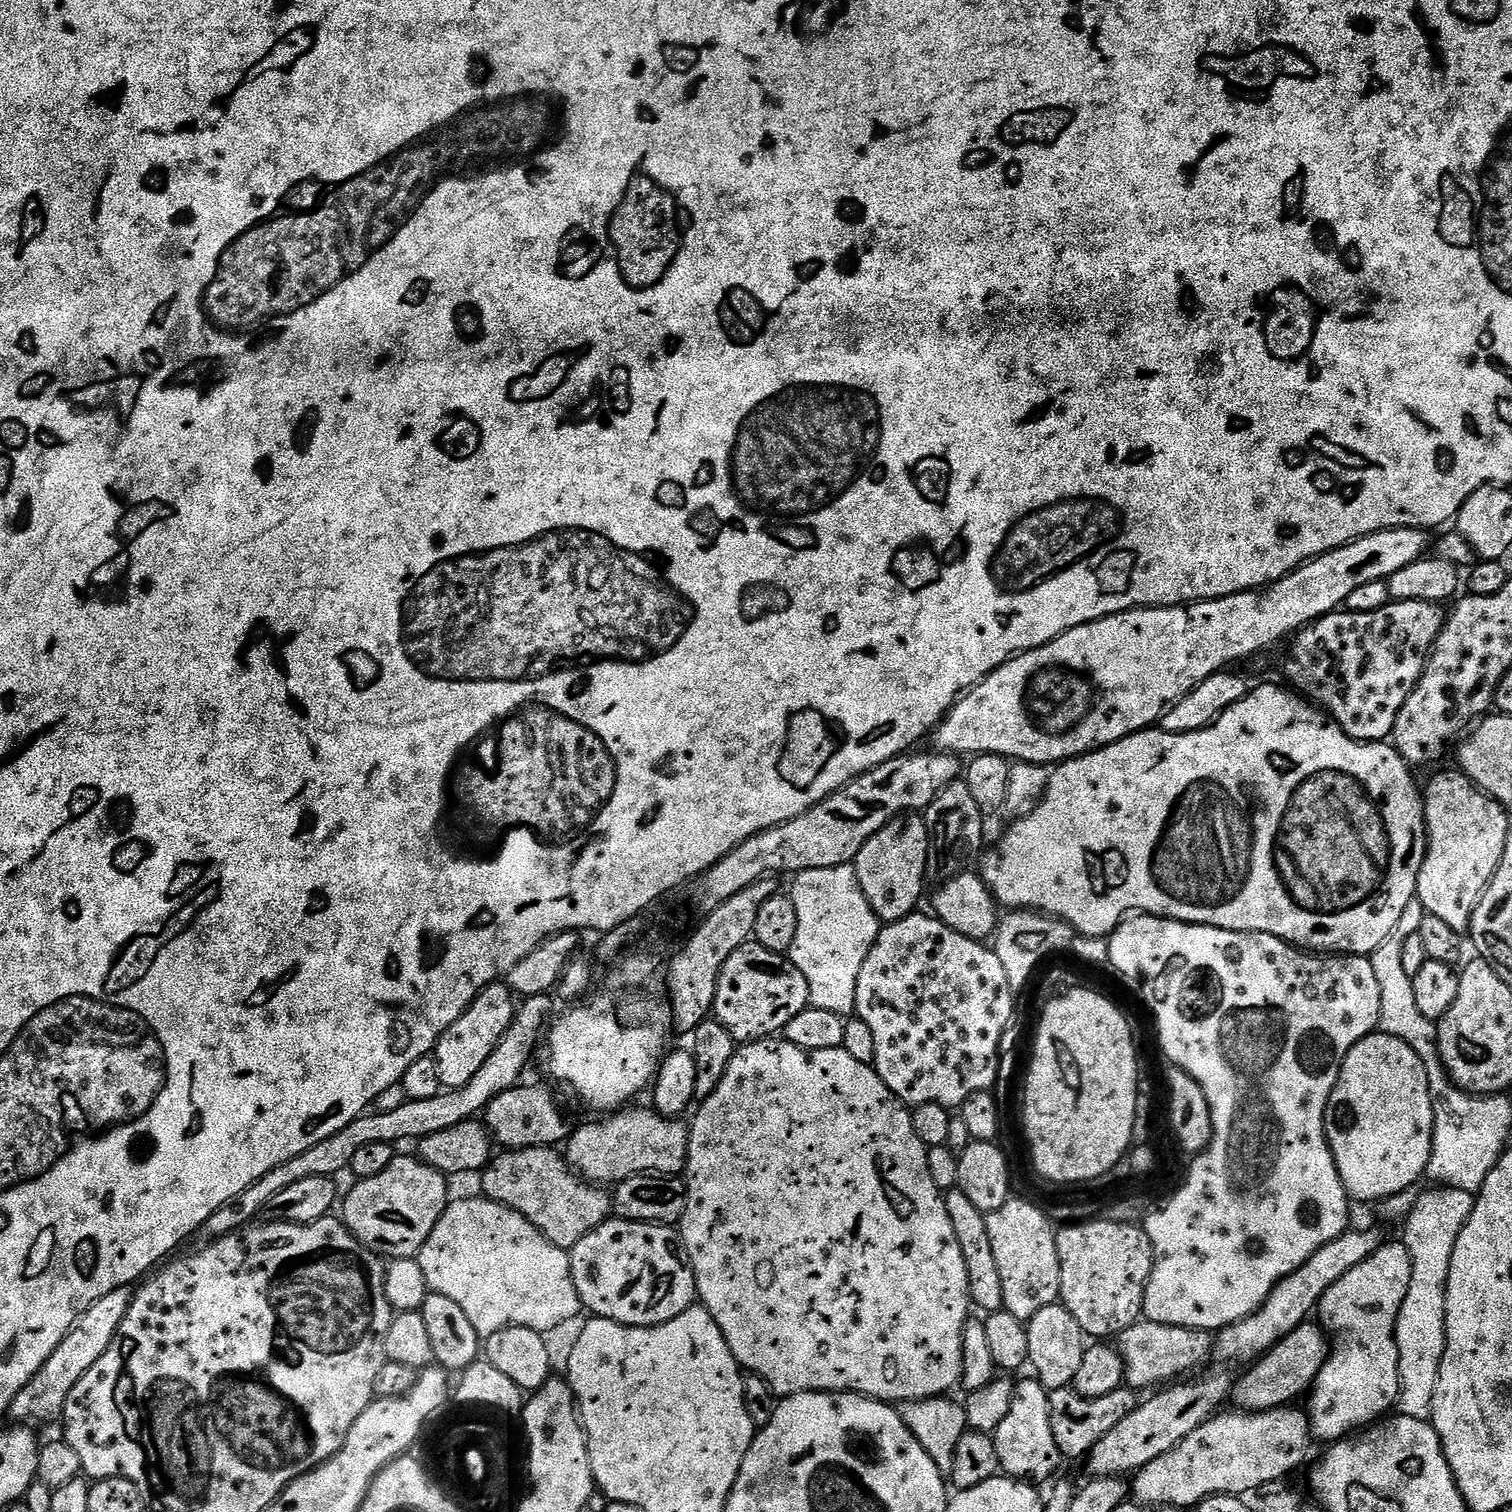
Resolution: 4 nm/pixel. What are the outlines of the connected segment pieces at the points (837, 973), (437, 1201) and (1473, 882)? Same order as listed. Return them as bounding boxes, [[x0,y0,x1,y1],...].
[[790,864,882,1017],[342,1154,450,1261],[1415,770,1510,934]]

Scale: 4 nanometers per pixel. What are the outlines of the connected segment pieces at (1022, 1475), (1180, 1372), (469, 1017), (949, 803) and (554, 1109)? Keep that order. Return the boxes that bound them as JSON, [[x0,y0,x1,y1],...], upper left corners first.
[[992,1378,1062,1482],[1114,1318,1214,1390],[434,983,517,1090],[923,779,985,878],[482,1082,570,1150]]

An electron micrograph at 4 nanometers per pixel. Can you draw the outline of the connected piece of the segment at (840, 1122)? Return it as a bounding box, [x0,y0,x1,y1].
[678,1038,973,1402]

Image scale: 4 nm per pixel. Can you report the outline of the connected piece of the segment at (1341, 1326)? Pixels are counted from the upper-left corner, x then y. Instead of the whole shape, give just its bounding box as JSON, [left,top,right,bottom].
[1307,1242,1411,1441]

